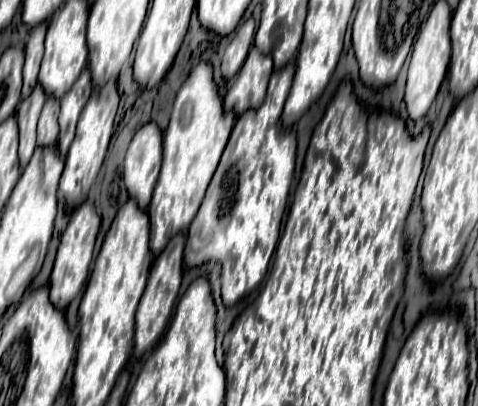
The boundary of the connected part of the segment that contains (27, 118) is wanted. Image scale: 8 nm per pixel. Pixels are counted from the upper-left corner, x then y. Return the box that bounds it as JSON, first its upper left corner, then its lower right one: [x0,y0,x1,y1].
[17,84,47,168]

